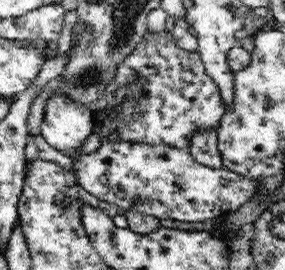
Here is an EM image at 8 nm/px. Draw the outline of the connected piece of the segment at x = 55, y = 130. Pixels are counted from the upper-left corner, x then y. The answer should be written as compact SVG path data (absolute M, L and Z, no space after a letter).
M53 96L46 106L40 135L52 149L60 151L75 164L84 157L84 141L95 133L95 125L90 110L79 109Z

